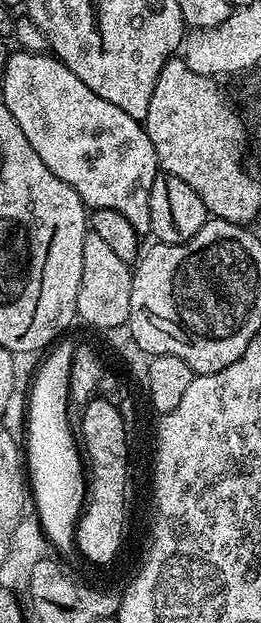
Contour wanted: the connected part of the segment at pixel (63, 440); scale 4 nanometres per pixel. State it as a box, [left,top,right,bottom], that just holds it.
[26,340,86,552]

